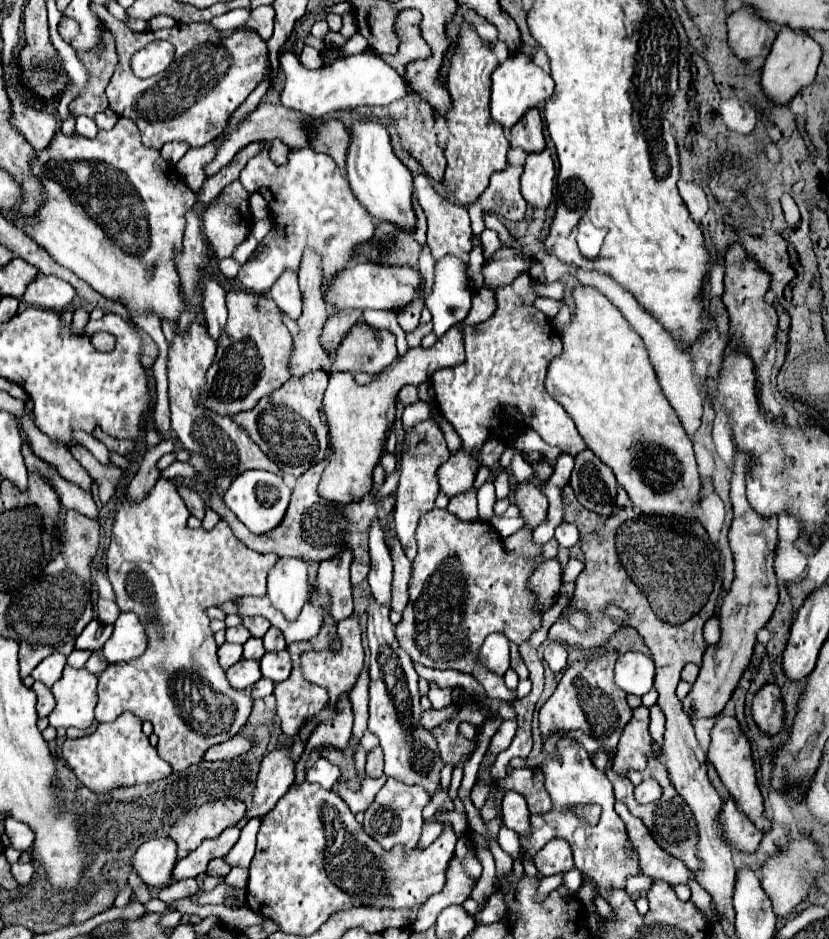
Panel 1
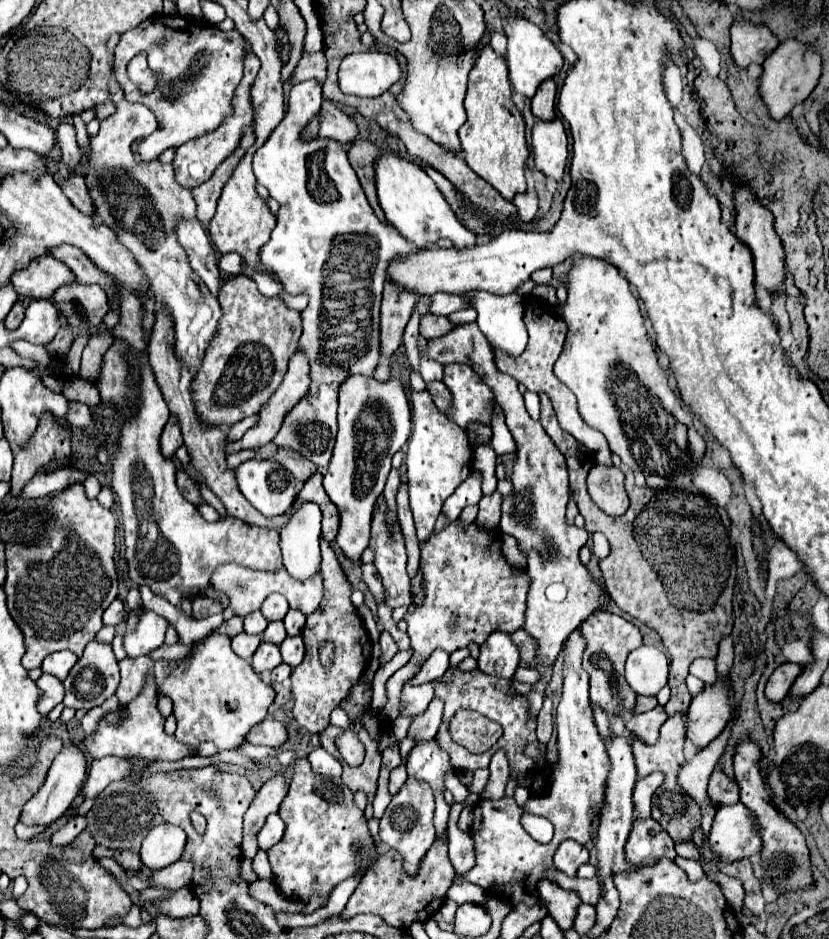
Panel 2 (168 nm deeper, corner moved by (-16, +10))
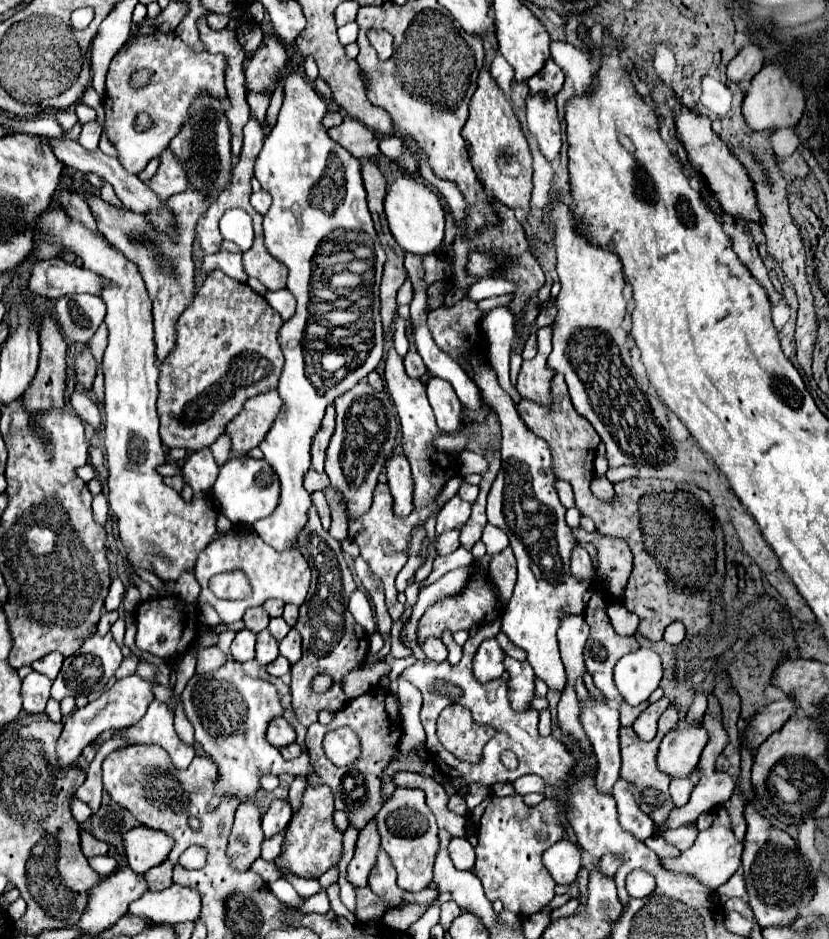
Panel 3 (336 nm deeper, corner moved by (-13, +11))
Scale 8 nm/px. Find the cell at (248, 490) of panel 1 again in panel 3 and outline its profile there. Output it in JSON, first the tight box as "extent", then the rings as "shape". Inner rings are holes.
{"extent":[213,458,279,526],"shape":[[[241,458],[241,460],[229,460],[225,466],[221,466],[221,472],[213,484],[213,496],[219,504],[219,512],[225,514],[233,526],[243,524],[251,526],[255,520],[265,518],[273,512],[277,506],[279,496],[279,484],[277,474],[265,460],[253,460],[253,458]]]}

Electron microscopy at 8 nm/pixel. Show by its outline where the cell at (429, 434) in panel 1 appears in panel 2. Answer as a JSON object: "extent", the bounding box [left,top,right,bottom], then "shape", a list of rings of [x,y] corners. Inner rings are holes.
{"extent":[406,391,472,543],"shape":[[[410,391],[410,401],[412,401],[412,435],[406,451],[408,493],[418,539],[420,543],[426,543],[434,531],[434,523],[444,501],[470,473],[472,447],[468,445],[466,431],[436,409],[428,391],[422,393]]]}

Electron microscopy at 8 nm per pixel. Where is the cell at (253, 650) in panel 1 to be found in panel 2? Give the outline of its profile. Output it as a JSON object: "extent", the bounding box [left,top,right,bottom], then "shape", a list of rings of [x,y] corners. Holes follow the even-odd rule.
{"extent":[262,621,286,645],"shape":[[[274,621],[266,627],[266,631],[262,633],[262,641],[266,643],[274,643],[274,645],[280,645],[286,637],[286,631],[284,631],[284,623],[282,621]]]}

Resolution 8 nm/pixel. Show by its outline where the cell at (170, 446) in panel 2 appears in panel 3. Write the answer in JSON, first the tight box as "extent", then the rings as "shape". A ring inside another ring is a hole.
{"extent":[157,270,283,452],"shape":[[[221,270],[207,274],[203,286],[195,292],[193,302],[177,320],[177,338],[173,352],[159,364],[159,398],[157,412],[161,420],[161,440],[167,448],[187,448],[189,452],[207,448],[225,432],[225,424],[233,420],[247,398],[277,388],[283,360],[277,344],[281,316],[267,300],[249,286],[231,280]]]}

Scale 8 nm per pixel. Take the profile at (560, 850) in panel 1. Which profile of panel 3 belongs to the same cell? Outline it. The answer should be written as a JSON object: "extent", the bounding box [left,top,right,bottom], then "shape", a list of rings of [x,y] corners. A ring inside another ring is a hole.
{"extent":[543,840,581,884],"shape":[[[559,840],[543,854],[543,866],[549,870],[557,884],[573,884],[581,868],[581,848],[573,842]]]}

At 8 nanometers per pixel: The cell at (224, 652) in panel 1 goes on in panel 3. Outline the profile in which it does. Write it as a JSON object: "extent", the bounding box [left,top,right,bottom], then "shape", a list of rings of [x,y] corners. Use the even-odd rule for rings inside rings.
{"extent":[231,630,255,662],"shape":[[[251,630],[237,632],[237,636],[231,644],[231,654],[237,662],[253,660],[255,658],[255,634]]]}

